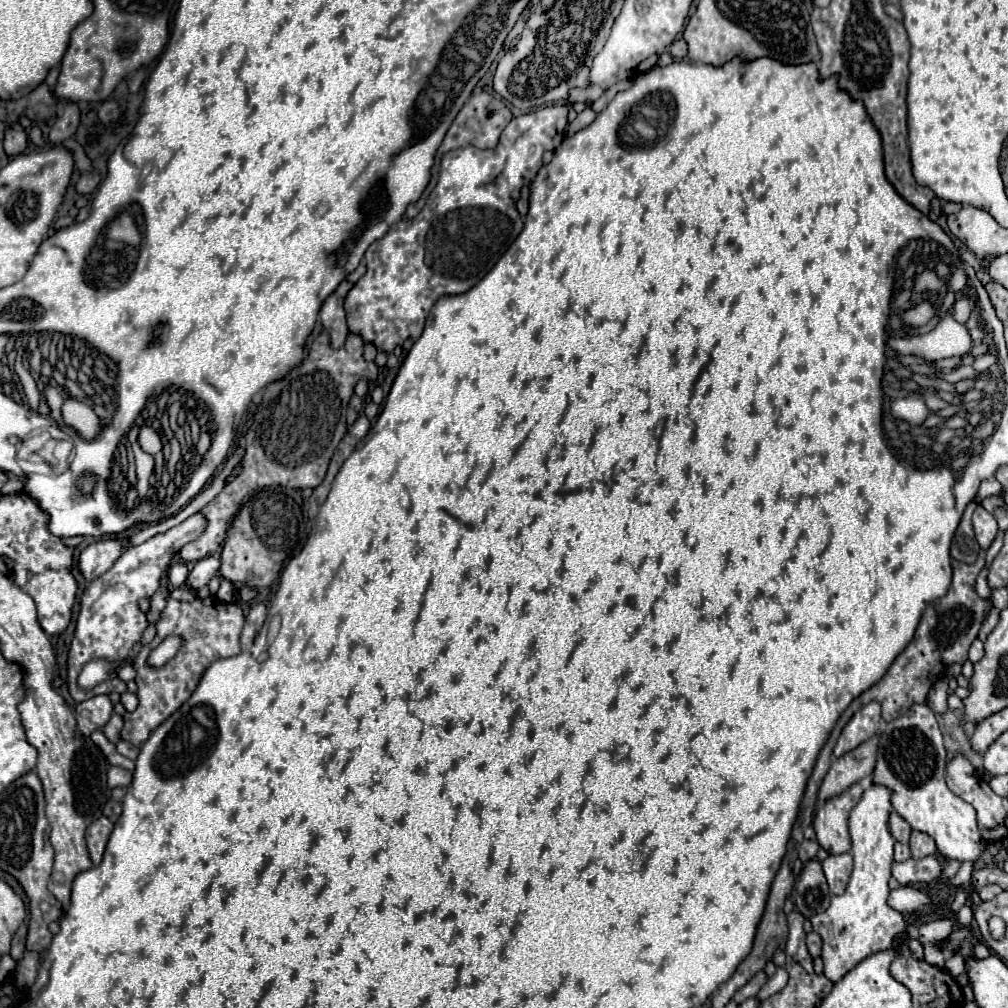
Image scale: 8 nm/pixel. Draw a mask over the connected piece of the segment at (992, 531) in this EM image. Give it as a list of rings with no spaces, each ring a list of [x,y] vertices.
[[[981,505],[975,509],[973,513],[973,527],[975,527],[975,539],[979,541],[981,549],[989,549],[989,545],[993,543],[993,539],[999,533],[997,521],[991,513],[987,513]]]

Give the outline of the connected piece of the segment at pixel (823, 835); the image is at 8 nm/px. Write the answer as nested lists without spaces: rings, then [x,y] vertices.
[[[853,785],[845,793],[829,799],[815,813],[813,827],[817,833],[817,841],[829,855],[841,855],[851,849],[847,821],[849,821],[851,809],[857,805],[861,795],[863,795],[863,789],[859,785]]]

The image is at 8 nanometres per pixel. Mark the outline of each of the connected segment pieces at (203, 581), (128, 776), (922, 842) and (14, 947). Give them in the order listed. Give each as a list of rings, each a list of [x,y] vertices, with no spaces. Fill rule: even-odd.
[[[205,557],[205,559],[199,559],[197,563],[195,563],[195,567],[191,569],[191,573],[189,573],[189,577],[187,577],[187,585],[191,587],[191,589],[201,589],[201,587],[205,587],[209,581],[211,581],[211,577],[219,571],[219,565],[221,565],[221,561],[217,559],[217,557]]]
[[[111,767],[107,771],[107,785],[113,789],[113,787],[127,787],[133,779],[133,773],[123,769],[123,767]]]
[[[913,831],[911,833],[911,853],[913,853],[915,859],[927,857],[927,855],[935,855],[937,853],[937,845],[927,833]]]
[[[21,925],[19,931],[13,935],[13,943],[11,943],[11,957],[15,961],[19,961],[23,957],[23,951],[25,951],[25,937],[27,937],[27,927]]]

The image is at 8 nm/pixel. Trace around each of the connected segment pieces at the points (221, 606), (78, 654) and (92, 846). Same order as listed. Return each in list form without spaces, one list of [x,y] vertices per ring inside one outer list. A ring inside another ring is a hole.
[[[169,597],[163,617],[157,623],[155,639],[141,649],[137,663],[135,663],[135,669],[137,669],[135,683],[139,687],[137,689],[139,707],[133,713],[129,713],[121,703],[117,703],[113,707],[113,711],[123,717],[121,739],[141,747],[143,741],[147,741],[147,737],[151,735],[151,731],[155,727],[159,727],[175,709],[179,709],[179,705],[183,705],[191,697],[203,671],[213,661],[239,655],[241,653],[239,635],[241,635],[243,623],[245,623],[245,617],[243,617],[243,609],[239,603],[223,603],[217,597],[205,597],[205,599],[197,597],[193,603],[183,603],[183,601],[175,601]],[[169,635],[177,635],[183,639],[181,649],[163,667],[151,667],[147,663],[149,653]]]
[[[195,513],[189,519],[185,519],[183,523],[171,527],[169,531],[159,533],[141,545],[125,549],[125,553],[115,561],[115,565],[107,573],[103,573],[93,583],[89,583],[89,587],[81,595],[81,611],[77,617],[77,629],[75,629],[73,641],[71,641],[69,661],[67,661],[67,687],[75,701],[85,701],[99,693],[125,691],[125,681],[121,681],[119,677],[105,679],[103,683],[95,685],[89,691],[83,691],[77,685],[77,677],[81,673],[83,665],[89,661],[103,659],[113,665],[121,665],[129,657],[133,645],[141,639],[143,631],[149,625],[145,619],[145,613],[139,609],[139,601],[151,599],[155,595],[155,591],[159,589],[159,579],[165,573],[165,569],[169,567],[171,557],[183,545],[199,539],[201,533],[205,531],[205,527],[207,527],[207,517],[203,513]]]
[[[99,817],[97,821],[93,821],[87,831],[85,831],[85,839],[87,839],[87,847],[89,847],[89,855],[93,865],[99,865],[105,853],[105,845],[109,841],[109,835],[113,831],[113,823],[107,817]]]

